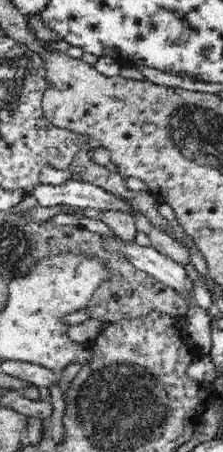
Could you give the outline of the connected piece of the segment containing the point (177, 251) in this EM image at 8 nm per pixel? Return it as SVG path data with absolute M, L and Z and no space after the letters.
M138 215L134 218L137 231L141 231L149 237L151 246L156 251L167 255L170 259L181 263L183 266L191 262L190 252L178 240L156 226L147 225L144 215Z

